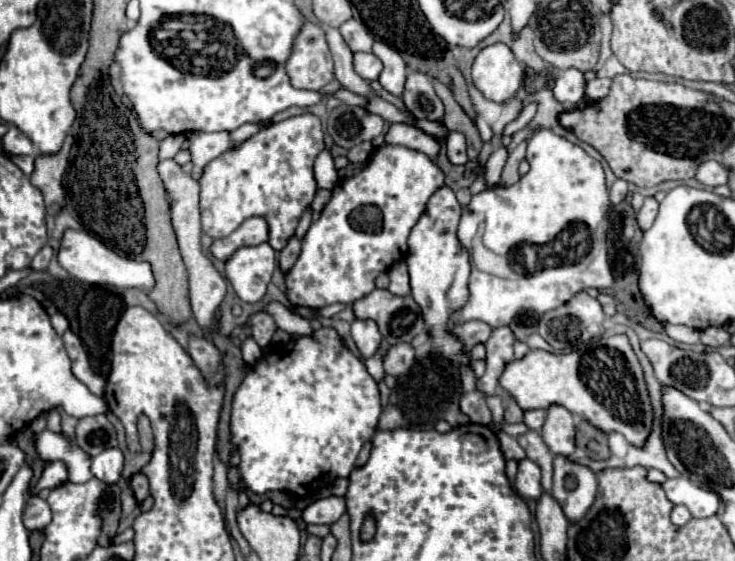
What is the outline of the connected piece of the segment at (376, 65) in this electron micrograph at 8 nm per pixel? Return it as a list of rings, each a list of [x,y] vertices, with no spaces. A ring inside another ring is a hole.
[[[355,53],[355,71],[365,81],[377,81],[383,71],[383,63],[373,53]]]

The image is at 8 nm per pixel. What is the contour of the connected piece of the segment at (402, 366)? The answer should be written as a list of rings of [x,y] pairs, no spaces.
[[[399,343],[399,345],[393,345],[387,355],[385,355],[385,361],[383,361],[383,367],[385,367],[385,373],[393,375],[393,377],[399,377],[399,375],[405,375],[409,371],[409,367],[413,365],[413,359],[415,359],[415,351],[409,343]]]

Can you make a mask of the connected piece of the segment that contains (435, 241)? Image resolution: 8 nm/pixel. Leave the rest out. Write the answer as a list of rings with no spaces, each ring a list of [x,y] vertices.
[[[441,187],[429,203],[425,215],[417,221],[409,235],[409,253],[407,253],[407,267],[411,275],[411,293],[413,299],[421,305],[421,311],[425,315],[425,323],[429,327],[429,333],[433,337],[433,351],[437,355],[445,355],[449,361],[457,363],[469,363],[471,359],[467,355],[461,355],[461,343],[449,335],[449,313],[457,307],[465,305],[467,299],[467,283],[471,273],[469,253],[465,247],[461,247],[457,239],[457,225],[461,217],[461,205],[455,199],[455,193],[449,187]]]

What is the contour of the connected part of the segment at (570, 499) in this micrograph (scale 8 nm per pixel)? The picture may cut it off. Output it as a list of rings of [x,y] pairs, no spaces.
[[[555,457],[555,477],[551,495],[561,505],[565,517],[577,523],[593,505],[597,491],[597,475],[583,465],[565,457]]]

